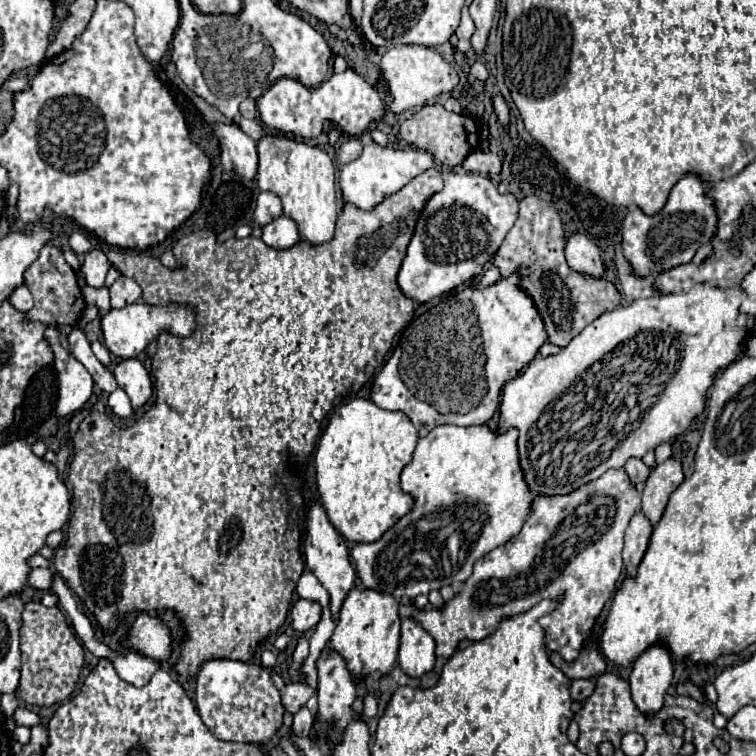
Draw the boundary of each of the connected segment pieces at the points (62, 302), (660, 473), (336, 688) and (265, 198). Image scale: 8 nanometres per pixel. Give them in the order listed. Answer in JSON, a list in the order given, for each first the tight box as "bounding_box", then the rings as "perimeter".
[{"bounding_box":[24,244,84,326],"perimeter":[[[48,244],[44,246],[44,250],[40,250],[40,258],[28,268],[28,274],[24,274],[24,284],[34,296],[34,308],[26,314],[30,320],[40,320],[48,326],[54,326],[58,322],[70,326],[78,324],[78,318],[84,310],[84,298],[76,284],[76,274],[66,264],[62,248],[58,244]]]},{"bounding_box":[642,458,684,524],"perimeter":[[[668,458],[650,472],[650,478],[646,480],[642,492],[642,512],[652,524],[658,524],[666,508],[668,496],[682,484],[682,480],[684,480],[682,462],[676,458]]]},{"bounding_box":[312,650,362,746],"perimeter":[[[322,650],[318,658],[318,714],[314,716],[314,724],[318,724],[318,732],[312,736],[312,742],[336,746],[342,742],[342,734],[346,726],[354,720],[360,720],[362,716],[352,710],[352,704],[356,700],[356,684],[344,664],[344,660],[336,652]]]},{"bounding_box":[254,192,282,226],"perimeter":[[[262,192],[258,196],[258,202],[256,202],[254,222],[260,224],[260,226],[266,226],[266,224],[270,224],[272,220],[276,220],[280,216],[282,216],[280,198],[276,198],[276,194],[272,194],[272,192]]]}]

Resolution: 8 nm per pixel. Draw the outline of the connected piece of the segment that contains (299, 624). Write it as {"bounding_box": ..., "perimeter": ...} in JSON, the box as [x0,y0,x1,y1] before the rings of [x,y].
{"bounding_box":[292,600,320,634],"perimeter":[[[298,600],[294,606],[292,606],[292,628],[300,634],[308,632],[310,628],[314,628],[320,620],[320,606],[316,602],[310,602],[310,600]]]}

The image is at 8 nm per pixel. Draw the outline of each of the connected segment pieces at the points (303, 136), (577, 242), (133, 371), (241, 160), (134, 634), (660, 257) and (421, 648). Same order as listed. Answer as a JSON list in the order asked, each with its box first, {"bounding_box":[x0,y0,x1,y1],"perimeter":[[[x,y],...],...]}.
[{"bounding_box":[258,68,384,140],"perimeter":[[[346,68],[340,74],[332,74],[320,86],[304,86],[292,78],[276,80],[268,92],[262,94],[258,100],[258,114],[260,122],[266,128],[280,130],[286,136],[298,140],[310,140],[320,136],[326,128],[338,128],[342,134],[356,138],[358,134],[366,132],[372,122],[384,116],[384,104],[378,92],[352,68]]]},{"bounding_box":[566,234,604,278],"perimeter":[[[572,234],[568,238],[566,260],[574,272],[580,272],[580,274],[586,274],[592,278],[604,276],[604,264],[600,260],[598,246],[582,234]]]},{"bounding_box":[114,358,152,408],"perimeter":[[[136,358],[118,362],[114,368],[114,376],[116,376],[118,386],[130,396],[134,408],[140,408],[152,396],[150,374]]]},{"bounding_box":[216,124,258,180],"perimeter":[[[216,124],[220,140],[220,160],[226,172],[236,172],[244,180],[254,180],[258,172],[256,142],[234,124]]]},{"bounding_box":[128,614,170,660],"perimeter":[[[140,614],[130,630],[128,646],[142,652],[144,656],[166,660],[170,656],[170,632],[158,618]]]},{"bounding_box":[622,174,718,278],"perimeter":[[[684,174],[672,188],[666,206],[654,216],[644,214],[636,206],[630,208],[622,224],[622,254],[634,276],[646,278],[688,264],[702,244],[712,242],[718,230],[718,212],[714,200],[706,194],[706,188],[708,184],[700,176]]]},{"bounding_box":[398,618,434,678],"perimeter":[[[410,618],[402,620],[398,664],[410,678],[422,678],[434,668],[434,640]]]}]

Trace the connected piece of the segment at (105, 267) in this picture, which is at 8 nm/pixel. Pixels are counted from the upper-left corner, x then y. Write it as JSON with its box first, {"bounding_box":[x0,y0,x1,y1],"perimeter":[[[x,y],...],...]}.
{"bounding_box":[82,250,110,288],"perimeter":[[[90,250],[82,264],[82,274],[86,278],[86,284],[92,288],[104,286],[106,272],[110,270],[110,262],[102,250]]]}

